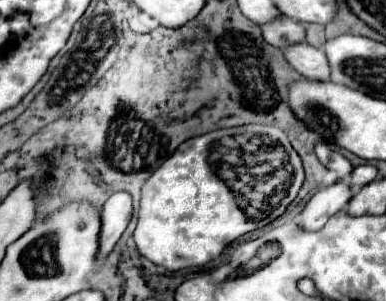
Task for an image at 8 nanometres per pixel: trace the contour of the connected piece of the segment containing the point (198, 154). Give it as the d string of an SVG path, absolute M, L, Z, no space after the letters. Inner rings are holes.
M211 132L185 140L143 184L135 244L141 256L171 272L203 266L215 260L235 238L267 224L265 220L258 225L247 222L247 216L235 206L231 190L211 174L207 150L211 150Z

